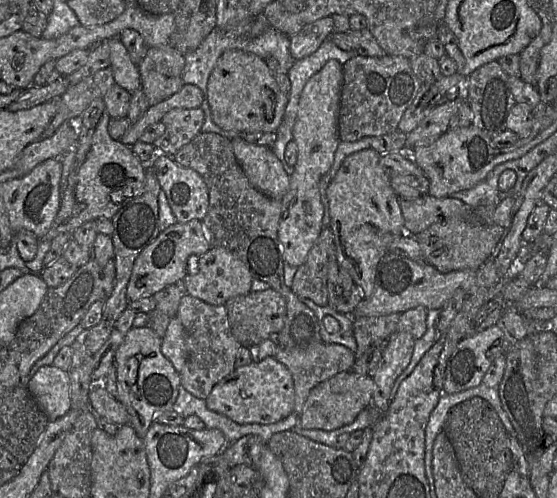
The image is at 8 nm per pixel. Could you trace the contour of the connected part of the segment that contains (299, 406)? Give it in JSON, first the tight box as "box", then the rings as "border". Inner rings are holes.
{"box":[274,343,356,415],"border":[[[318,343],[307,349],[292,349],[279,347],[274,358],[290,371],[295,390],[294,412],[300,415],[310,391],[318,384],[341,372],[351,371],[356,361],[355,353],[350,349],[329,343]]]}

